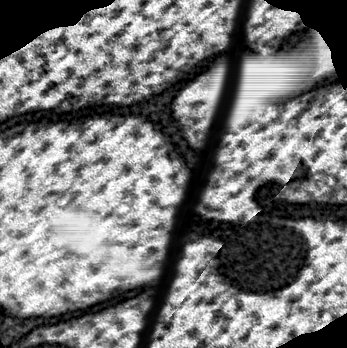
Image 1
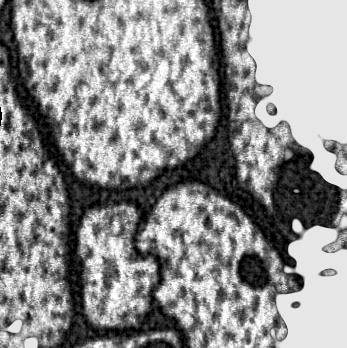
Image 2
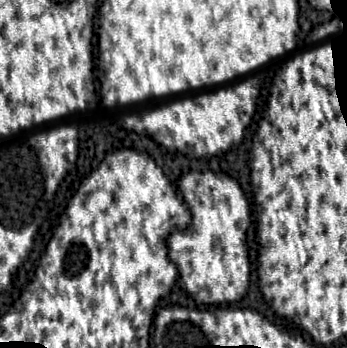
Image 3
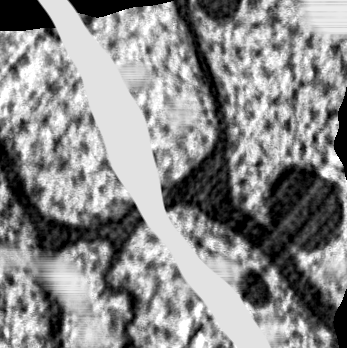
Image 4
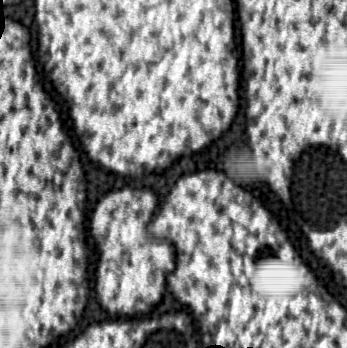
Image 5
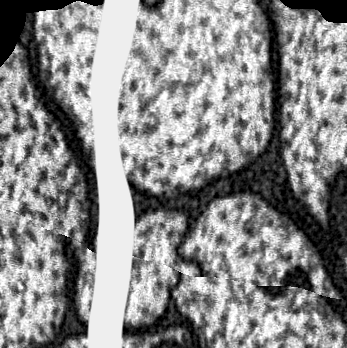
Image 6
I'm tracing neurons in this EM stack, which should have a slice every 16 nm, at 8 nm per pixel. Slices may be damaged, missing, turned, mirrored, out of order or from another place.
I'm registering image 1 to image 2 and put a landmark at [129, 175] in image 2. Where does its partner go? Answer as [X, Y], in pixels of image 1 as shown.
[169, 163]

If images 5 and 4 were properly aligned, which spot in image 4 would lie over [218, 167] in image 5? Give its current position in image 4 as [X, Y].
[194, 198]

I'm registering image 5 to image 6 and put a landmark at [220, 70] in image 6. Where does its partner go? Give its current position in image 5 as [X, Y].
[182, 48]

